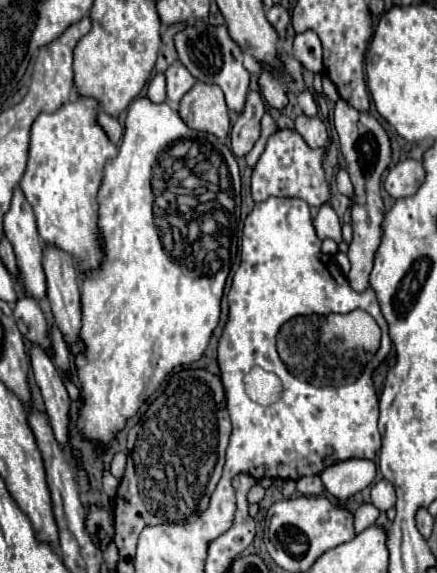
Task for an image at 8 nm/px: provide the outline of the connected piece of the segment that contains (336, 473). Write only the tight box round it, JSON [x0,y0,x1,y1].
[319,461,375,499]

